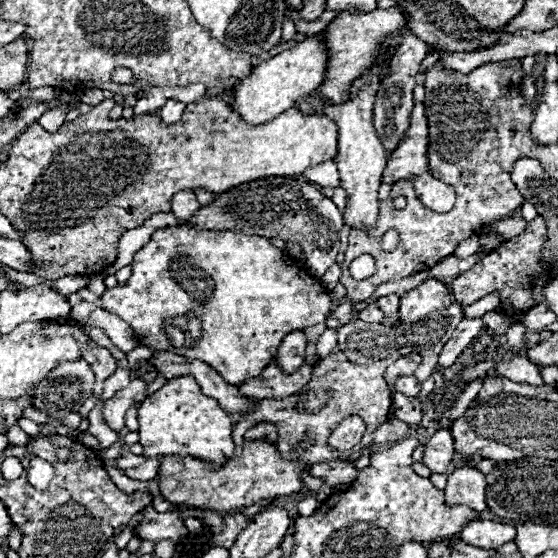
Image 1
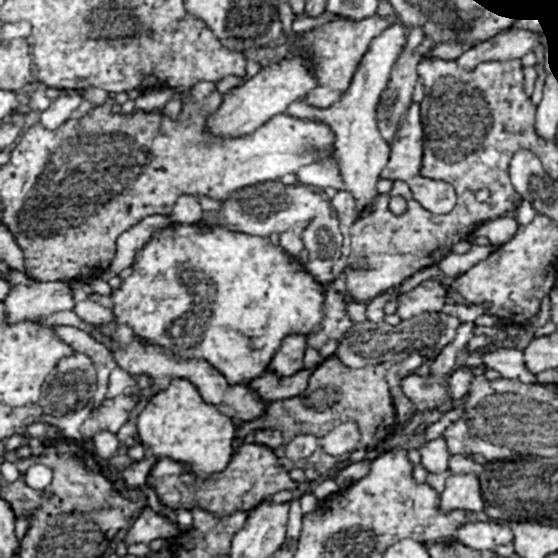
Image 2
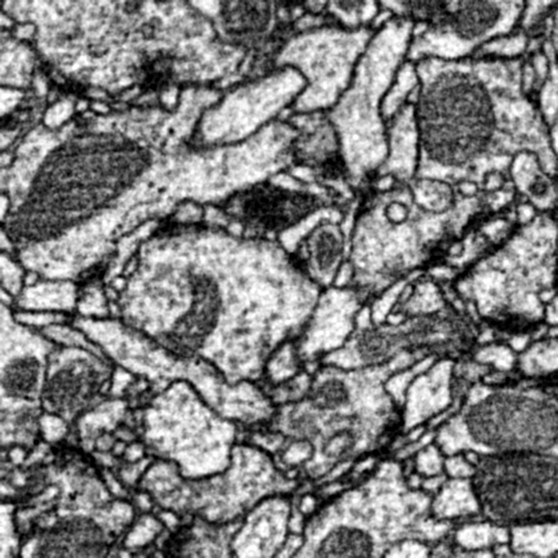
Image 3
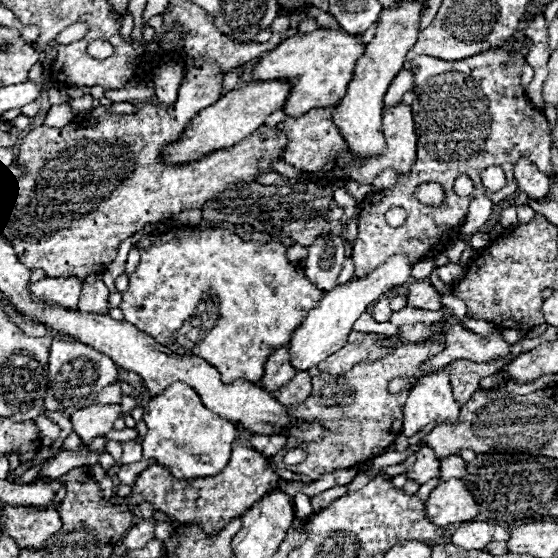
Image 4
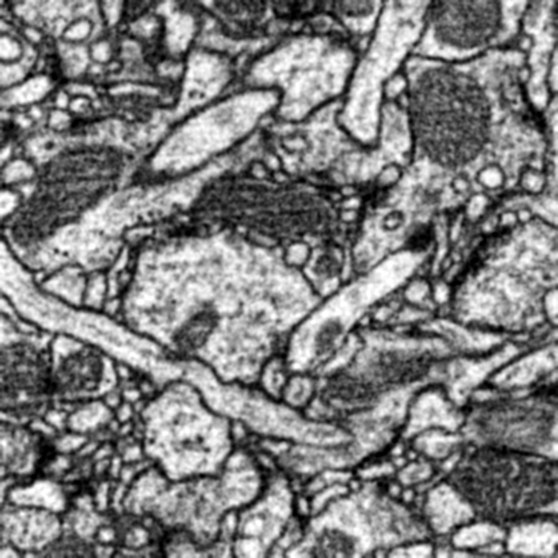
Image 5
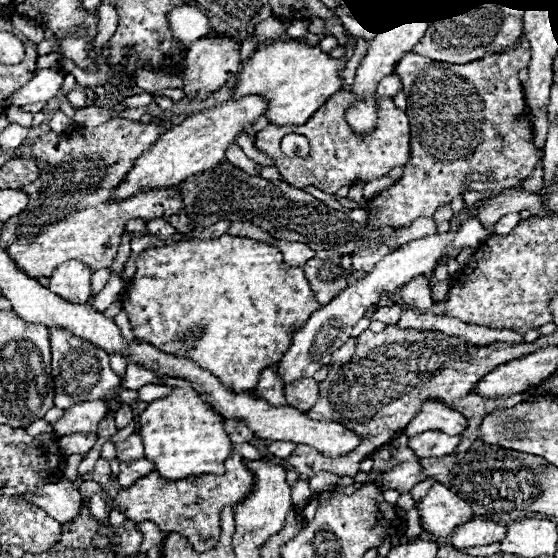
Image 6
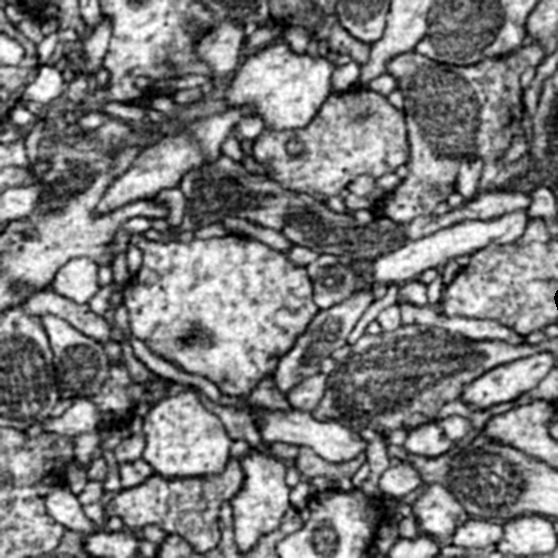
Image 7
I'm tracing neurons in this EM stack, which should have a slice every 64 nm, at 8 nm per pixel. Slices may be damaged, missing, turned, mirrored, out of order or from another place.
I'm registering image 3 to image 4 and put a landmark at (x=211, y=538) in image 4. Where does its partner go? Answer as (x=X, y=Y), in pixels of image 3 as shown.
(x=211, y=538)

